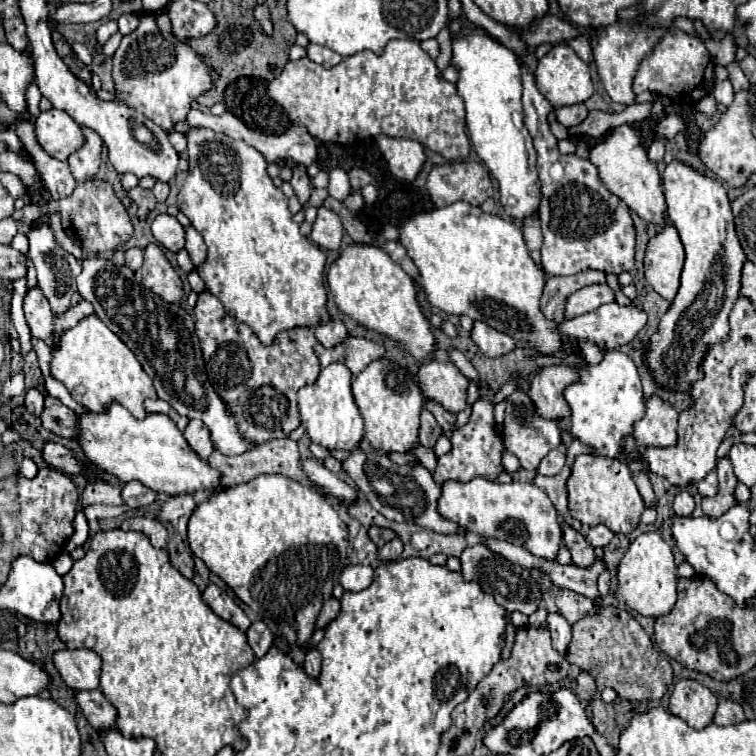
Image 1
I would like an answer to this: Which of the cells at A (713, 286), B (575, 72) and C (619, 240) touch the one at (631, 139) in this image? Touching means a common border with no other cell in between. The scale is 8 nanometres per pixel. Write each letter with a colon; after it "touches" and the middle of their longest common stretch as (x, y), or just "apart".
A: touches (663, 193)
B: apart
C: touches (607, 187)

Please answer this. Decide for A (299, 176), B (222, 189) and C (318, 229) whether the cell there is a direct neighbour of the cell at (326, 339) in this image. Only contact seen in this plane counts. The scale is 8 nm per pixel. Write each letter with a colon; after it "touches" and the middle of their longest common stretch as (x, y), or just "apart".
A: apart
B: touches (321, 322)
C: apart

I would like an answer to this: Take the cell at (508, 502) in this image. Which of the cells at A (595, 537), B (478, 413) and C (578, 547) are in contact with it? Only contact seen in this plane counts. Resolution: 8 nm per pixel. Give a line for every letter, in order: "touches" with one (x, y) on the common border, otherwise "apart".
A: apart
B: touches (469, 480)
C: touches (562, 532)

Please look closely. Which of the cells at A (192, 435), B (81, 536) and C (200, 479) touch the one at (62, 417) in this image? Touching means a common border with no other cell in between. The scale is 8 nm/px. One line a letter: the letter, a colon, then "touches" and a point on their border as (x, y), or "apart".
A: apart
B: apart
C: touches (77, 427)

